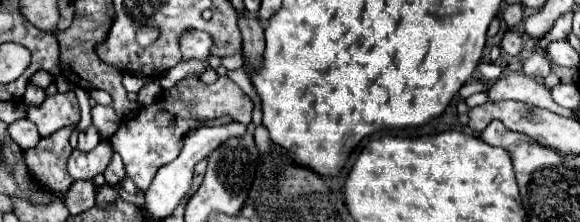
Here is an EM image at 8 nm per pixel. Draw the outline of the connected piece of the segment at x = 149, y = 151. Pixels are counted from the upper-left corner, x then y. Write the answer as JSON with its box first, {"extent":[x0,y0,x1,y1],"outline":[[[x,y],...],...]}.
{"extent":[109,76,251,190],"outline":[[[185,76],[175,86],[163,90],[153,104],[141,106],[131,118],[125,118],[109,142],[123,158],[125,176],[131,178],[139,190],[147,190],[157,170],[179,156],[185,136],[201,128],[205,120],[231,116],[237,122],[249,124],[251,110],[251,98],[233,80],[219,78],[215,84],[203,84],[199,76]]]}

